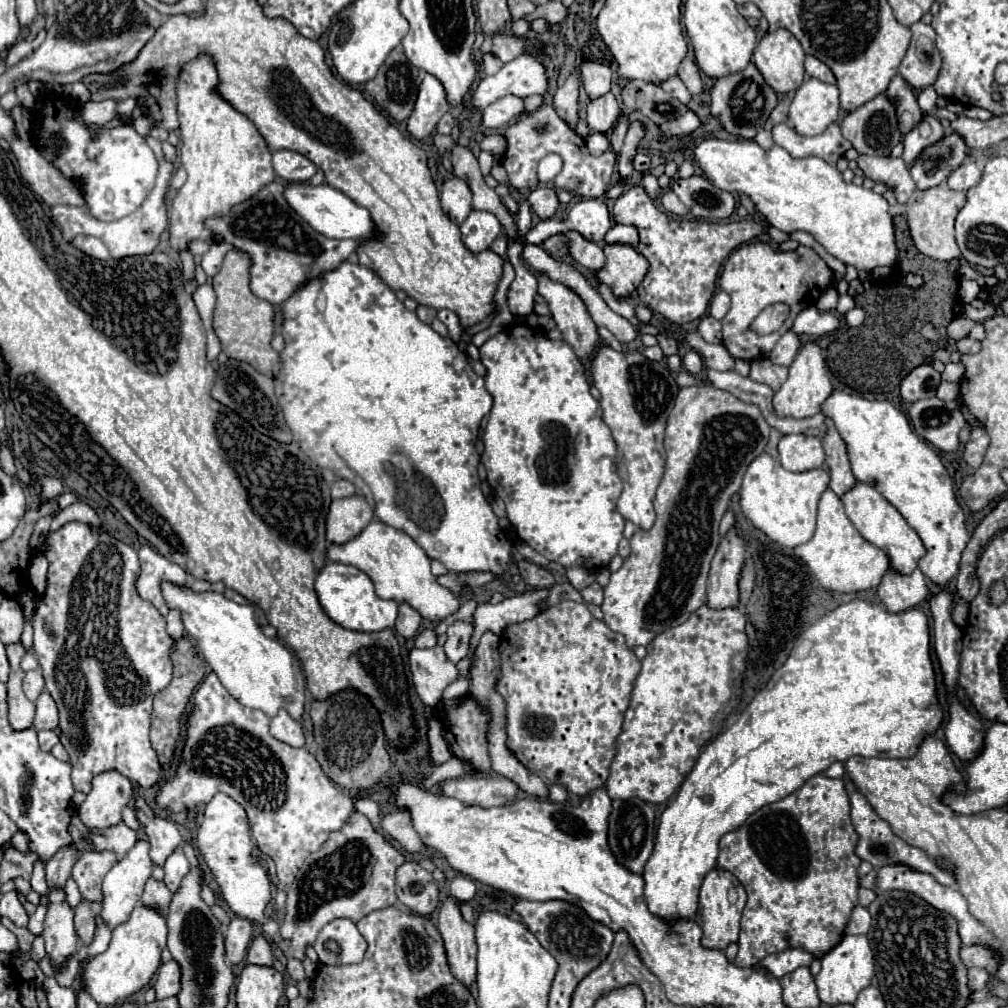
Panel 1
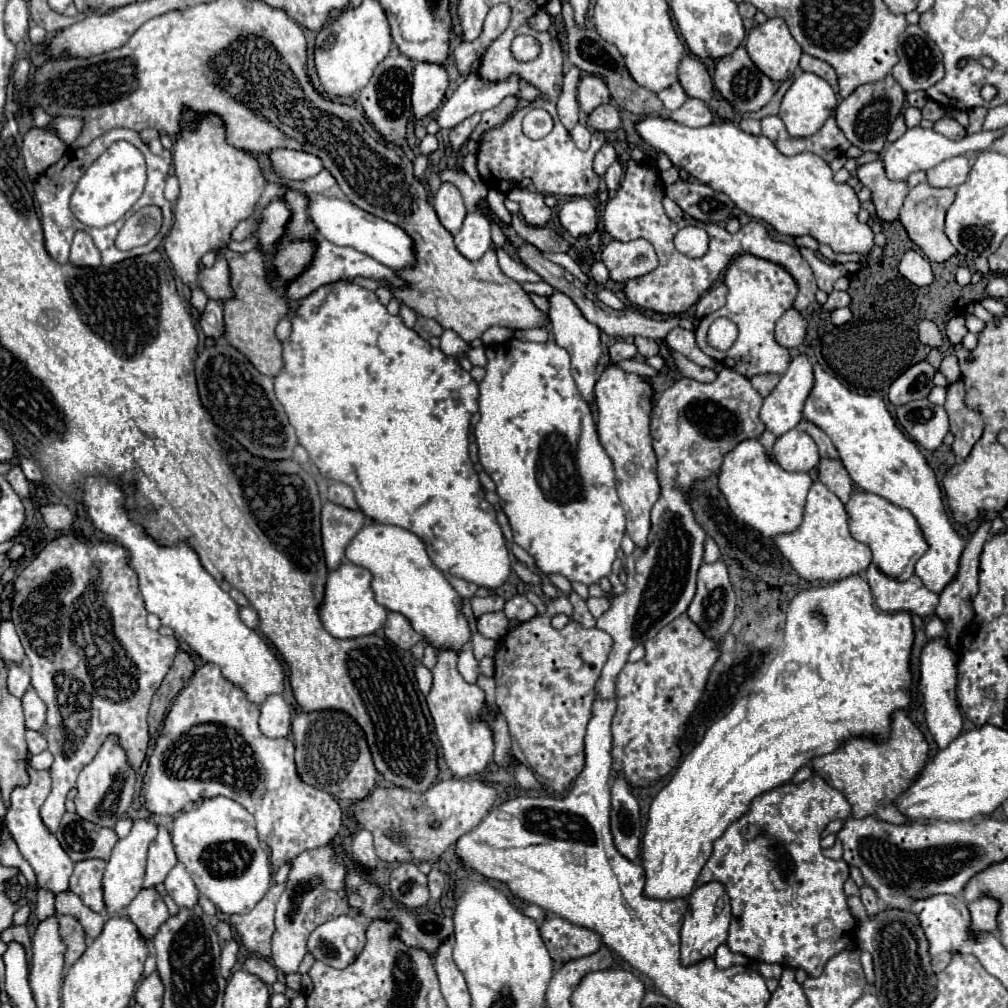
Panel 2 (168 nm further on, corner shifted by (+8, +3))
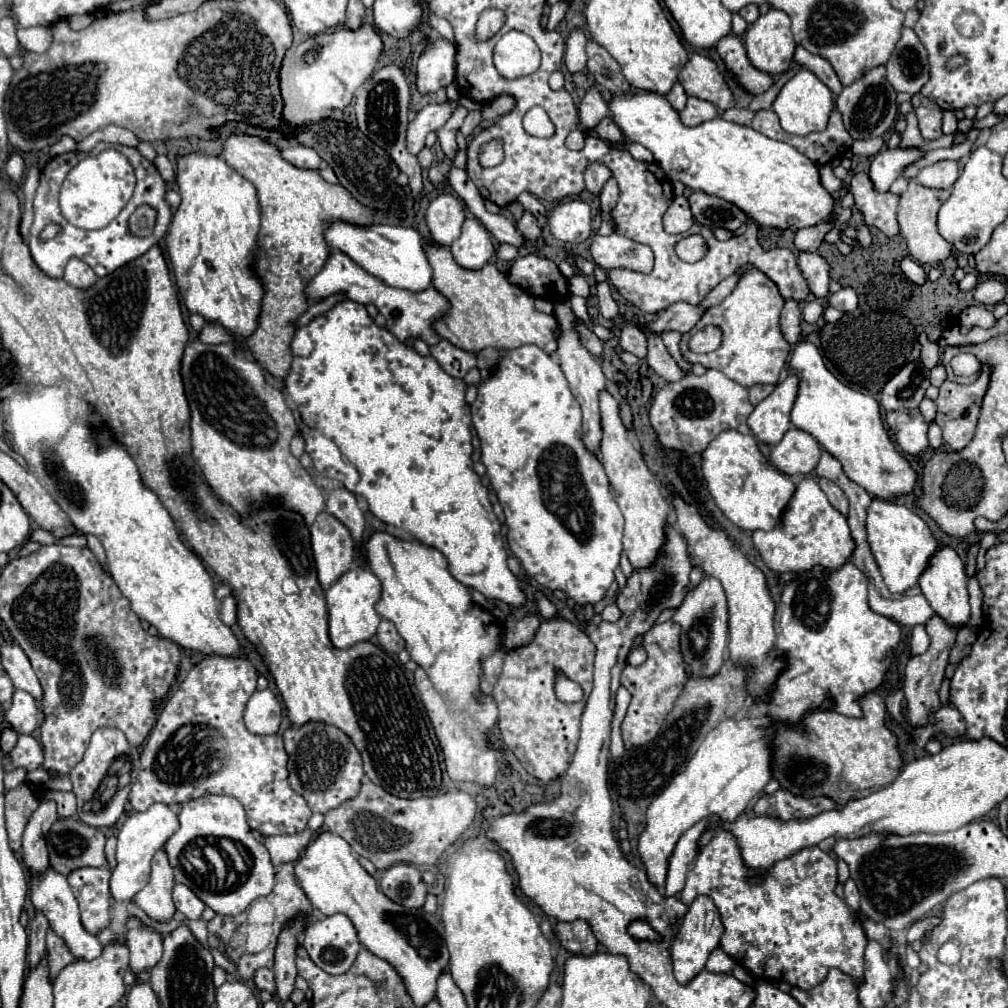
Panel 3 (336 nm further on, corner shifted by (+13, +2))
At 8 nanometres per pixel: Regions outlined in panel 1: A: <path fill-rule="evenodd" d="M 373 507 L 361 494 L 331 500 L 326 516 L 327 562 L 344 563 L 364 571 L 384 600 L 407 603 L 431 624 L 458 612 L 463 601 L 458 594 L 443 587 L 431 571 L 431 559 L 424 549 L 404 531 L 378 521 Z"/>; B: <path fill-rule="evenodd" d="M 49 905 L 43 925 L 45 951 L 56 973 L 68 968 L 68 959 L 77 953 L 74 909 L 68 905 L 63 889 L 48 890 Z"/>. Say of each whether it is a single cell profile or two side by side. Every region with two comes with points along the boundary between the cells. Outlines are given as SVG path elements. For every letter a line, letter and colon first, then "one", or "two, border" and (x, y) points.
A: two, border (375, 519), (347, 542), (340, 545), (329, 544)
B: one

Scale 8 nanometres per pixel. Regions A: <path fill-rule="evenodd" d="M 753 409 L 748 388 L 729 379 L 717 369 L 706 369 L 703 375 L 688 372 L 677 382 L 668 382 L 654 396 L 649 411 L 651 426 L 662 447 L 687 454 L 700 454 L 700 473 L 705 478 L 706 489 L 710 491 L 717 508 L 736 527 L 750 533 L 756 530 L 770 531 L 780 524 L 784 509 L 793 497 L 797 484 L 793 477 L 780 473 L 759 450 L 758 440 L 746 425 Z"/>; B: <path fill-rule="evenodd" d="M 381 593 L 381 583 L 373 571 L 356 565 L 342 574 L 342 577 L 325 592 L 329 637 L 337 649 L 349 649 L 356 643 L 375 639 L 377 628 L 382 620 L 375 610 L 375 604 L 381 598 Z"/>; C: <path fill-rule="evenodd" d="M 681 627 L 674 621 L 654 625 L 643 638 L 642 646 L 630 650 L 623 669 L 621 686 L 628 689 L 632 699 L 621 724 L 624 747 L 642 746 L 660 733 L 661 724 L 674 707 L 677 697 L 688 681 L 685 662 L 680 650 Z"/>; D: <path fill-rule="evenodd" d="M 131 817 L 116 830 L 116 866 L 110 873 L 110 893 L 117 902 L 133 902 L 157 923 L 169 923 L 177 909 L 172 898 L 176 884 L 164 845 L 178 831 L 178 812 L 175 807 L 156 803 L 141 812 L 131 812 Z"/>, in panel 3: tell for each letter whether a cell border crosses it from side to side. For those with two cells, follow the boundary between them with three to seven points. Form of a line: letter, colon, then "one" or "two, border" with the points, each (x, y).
A: two, border (750, 433), (742, 433), (734, 428), (721, 430), (700, 454)
B: one
C: two, border (642, 645), (646, 651), (646, 658), (641, 664), (627, 664)
D: two, border (163, 850), (160, 849), (152, 857), (148, 881), (131, 901)

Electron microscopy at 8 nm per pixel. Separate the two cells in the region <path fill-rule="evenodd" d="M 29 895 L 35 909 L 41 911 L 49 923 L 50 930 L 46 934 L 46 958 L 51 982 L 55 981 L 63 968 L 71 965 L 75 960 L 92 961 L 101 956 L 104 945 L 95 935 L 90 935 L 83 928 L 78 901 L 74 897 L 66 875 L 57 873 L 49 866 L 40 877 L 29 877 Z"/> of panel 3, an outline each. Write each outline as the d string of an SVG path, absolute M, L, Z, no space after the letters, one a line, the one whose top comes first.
M49 866L40 877L29 877L29 895L35 909L41 911L47 917L50 931L53 931L65 941L67 948L76 960L92 961L101 956L104 945L99 942L95 935L90 935L83 928L78 901L74 897L66 875L57 873L53 867Z
M50 930L46 934L46 958L51 982L55 981L63 968L71 965L76 960L67 948L65 941Z

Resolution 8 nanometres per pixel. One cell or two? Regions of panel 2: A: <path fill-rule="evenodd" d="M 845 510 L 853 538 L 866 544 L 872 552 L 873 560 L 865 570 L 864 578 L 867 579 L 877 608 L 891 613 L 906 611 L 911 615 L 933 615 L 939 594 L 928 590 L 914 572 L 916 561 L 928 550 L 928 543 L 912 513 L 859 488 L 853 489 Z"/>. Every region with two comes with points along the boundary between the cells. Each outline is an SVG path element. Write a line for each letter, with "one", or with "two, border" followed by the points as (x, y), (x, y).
A: two, border (872, 563), (884, 573), (896, 579), (903, 580), (914, 572)

